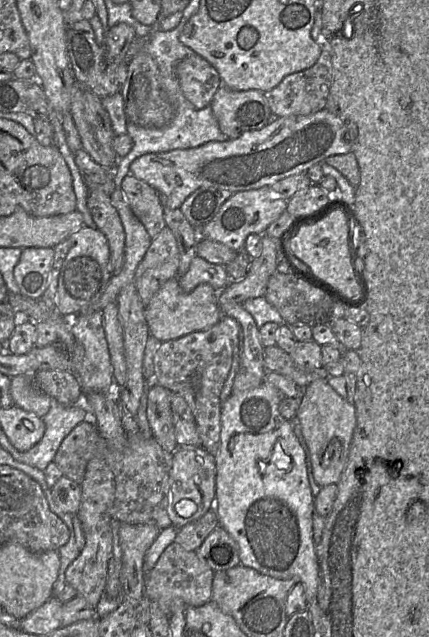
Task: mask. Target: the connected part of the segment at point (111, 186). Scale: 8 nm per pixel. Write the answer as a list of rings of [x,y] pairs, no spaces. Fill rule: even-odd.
[[[83,148],[78,150],[74,156],[87,188],[108,194],[112,202],[112,196],[116,188],[119,188],[113,179],[113,170],[106,170],[98,165]]]

